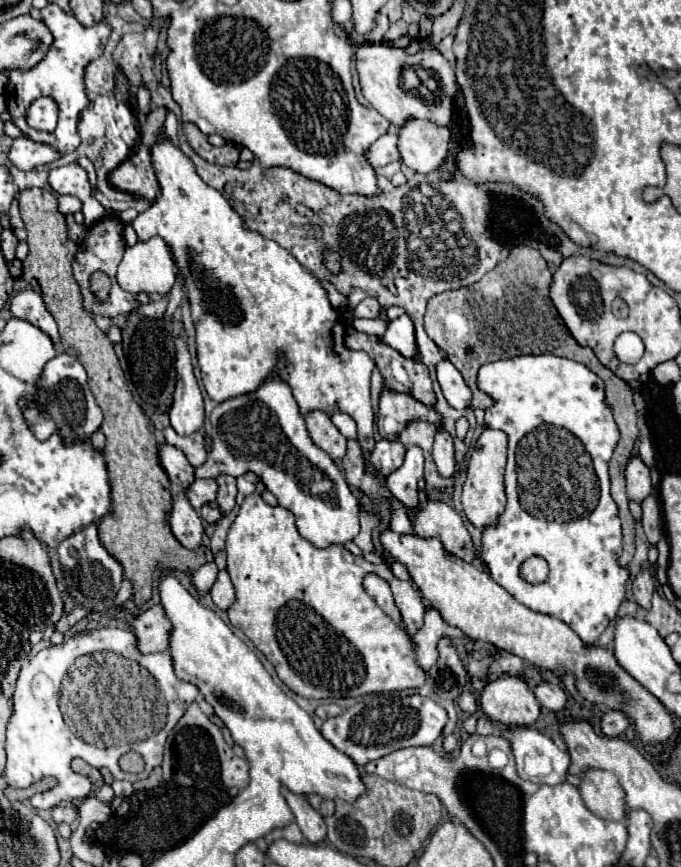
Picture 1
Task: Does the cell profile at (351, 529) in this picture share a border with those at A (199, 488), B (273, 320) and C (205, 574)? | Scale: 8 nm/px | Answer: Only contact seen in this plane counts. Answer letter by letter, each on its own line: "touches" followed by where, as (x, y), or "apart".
A: touches (204, 478)
B: touches (292, 394)
C: apart

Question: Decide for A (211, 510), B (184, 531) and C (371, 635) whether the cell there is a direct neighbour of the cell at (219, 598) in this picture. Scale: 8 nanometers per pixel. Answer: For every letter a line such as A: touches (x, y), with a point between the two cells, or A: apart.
A: apart
B: apart
C: touches (232, 586)

